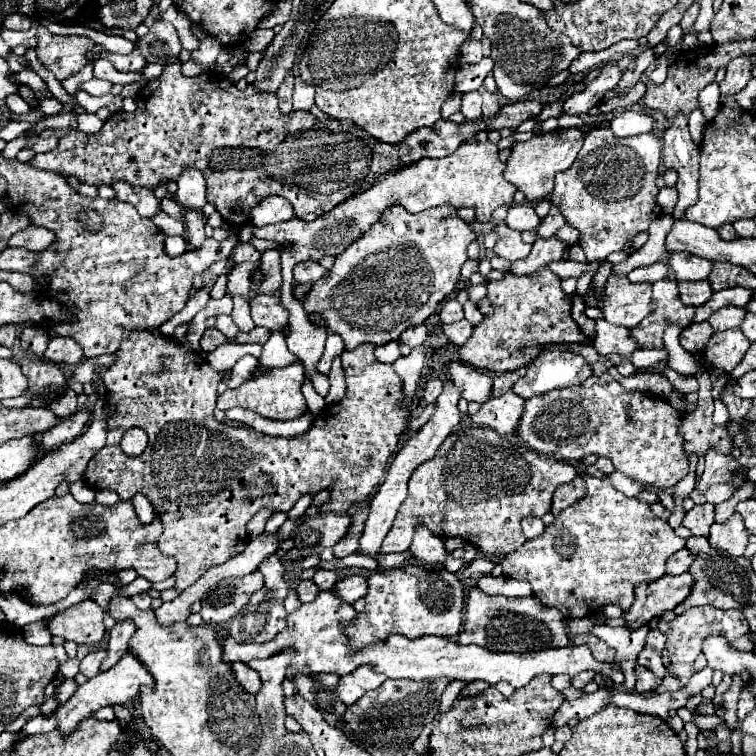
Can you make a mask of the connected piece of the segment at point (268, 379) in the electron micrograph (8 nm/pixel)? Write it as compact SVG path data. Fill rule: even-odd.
M302 362L290 364L286 368L274 368L268 374L254 378L254 380L246 380L240 388L232 390L228 388L224 394L218 396L218 410L228 410L234 406L242 406L242 408L250 408L254 412L258 412L260 416L272 418L272 420L294 420L298 416L302 416L308 408L306 408L306 400L300 392L304 382L304 366Z

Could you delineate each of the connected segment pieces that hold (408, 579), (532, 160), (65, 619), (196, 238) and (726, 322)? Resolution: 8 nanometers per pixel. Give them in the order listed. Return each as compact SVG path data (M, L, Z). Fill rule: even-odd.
M406 564L402 568L374 572L368 576L366 608L350 624L346 624L342 632L346 632L354 650L382 642L392 634L402 634L412 640L420 636L454 638L462 630L462 608L464 586L456 574L444 570L442 566Z
M576 128L558 130L558 136L556 134L540 134L540 138L534 136L528 142L518 142L512 148L510 158L506 160L504 176L514 186L518 186L518 190L526 196L528 202L540 202L540 200L544 200L544 198L548 198L552 194L554 176L558 172L570 168L570 164L578 156L582 144L584 144L584 132L576 130Z
M82 600L80 604L70 606L64 612L58 612L48 622L48 630L54 636L62 636L64 640L72 640L76 644L96 646L106 632L102 616L104 610L96 602Z
M186 210L184 222L186 222L186 238L188 238L188 244L192 248L198 248L206 240L206 236L204 236L204 224L206 224L204 214L202 212L190 212L190 210Z
M726 306L726 308L720 308L718 312L714 312L708 318L708 322L714 328L714 332L720 332L720 330L728 330L728 328L740 328L744 316L746 316L746 308Z

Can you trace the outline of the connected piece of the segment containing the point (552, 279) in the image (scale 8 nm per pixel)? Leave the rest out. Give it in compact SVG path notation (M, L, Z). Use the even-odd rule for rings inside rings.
M542 268L542 272L536 272L534 276L516 276L508 272L502 280L488 282L486 288L488 288L486 298L478 302L478 310L484 314L484 320L478 326L474 326L472 338L464 344L464 348L460 346L458 358L462 362L468 362L474 368L486 368L500 374L530 364L530 360L534 360L534 356L538 356L544 350L544 346L572 344L572 342L590 344L590 338L582 334L578 324L570 316L572 296L560 288L560 278L552 274L548 268Z

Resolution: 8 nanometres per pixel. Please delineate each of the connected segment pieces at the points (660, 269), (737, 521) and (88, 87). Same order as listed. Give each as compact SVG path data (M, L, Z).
M656 262L652 266L644 266L644 268L636 268L628 274L630 282L658 282L662 278L668 276L668 264L666 262Z
M732 514L730 520L724 524L712 524L708 540L710 544L716 544L716 548L728 552L730 556L742 556L748 544L748 532L742 524L742 518L738 514Z
M92 78L92 80L84 82L84 84L80 84L80 88L82 88L82 90L86 90L88 94L92 94L92 96L104 96L104 94L108 94L108 92L112 90L112 84L110 84L110 82L106 82L106 80Z

